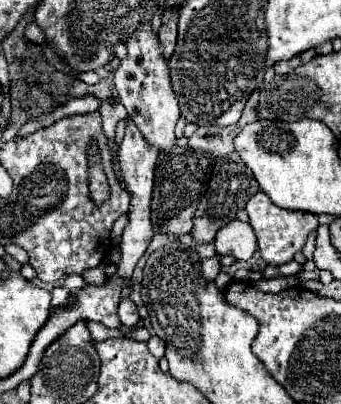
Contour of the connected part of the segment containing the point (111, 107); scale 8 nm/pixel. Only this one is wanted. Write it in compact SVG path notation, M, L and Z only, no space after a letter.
M106 98L106 100L102 100L100 114L102 114L102 126L104 126L104 132L106 132L108 142L110 142L110 148L112 148L112 158L114 158L114 150L116 150L114 134L116 134L116 126L118 126L118 122L124 118L124 106L122 106L116 98Z

